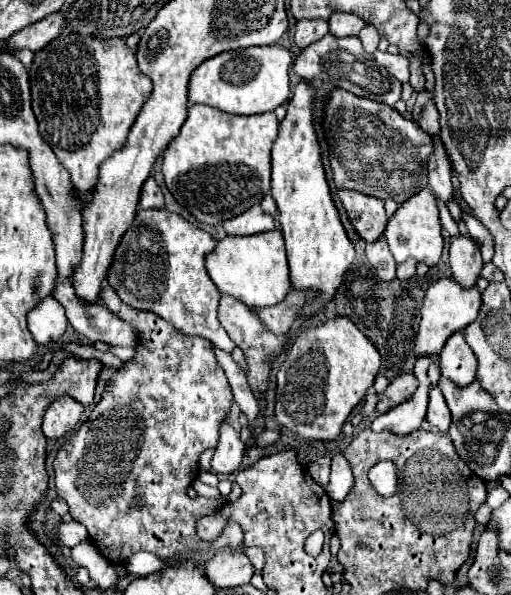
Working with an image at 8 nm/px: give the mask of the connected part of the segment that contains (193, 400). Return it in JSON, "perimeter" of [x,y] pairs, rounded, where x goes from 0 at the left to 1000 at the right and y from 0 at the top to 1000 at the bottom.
{"perimeter":[[[217,481],[202,484],[198,504],[213,521],[272,551],[280,582],[268,585],[256,608],[221,629],[198,676],[178,689],[170,709],[115,753],[104,776],[112,830],[135,847],[135,864],[170,887],[182,914],[190,914],[198,931],[217,945],[241,948],[272,924],[288,924],[315,941],[346,941],[374,928],[405,928],[421,914],[386,901],[382,877],[421,861],[429,847],[389,847],[366,834],[366,820],[386,803],[397,756],[425,750],[429,709],[448,696],[456,679],[452,649],[425,608],[421,582],[397,565],[350,558],[303,524],[256,518]]]}

